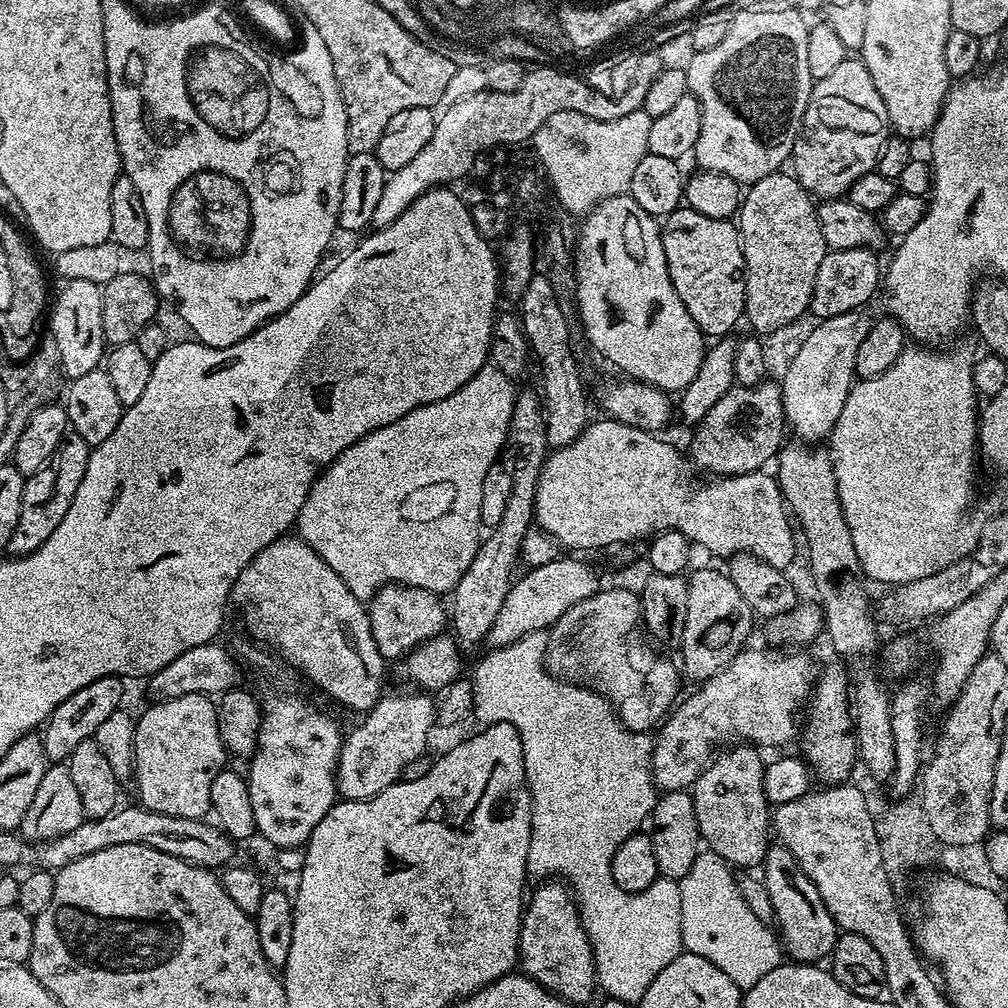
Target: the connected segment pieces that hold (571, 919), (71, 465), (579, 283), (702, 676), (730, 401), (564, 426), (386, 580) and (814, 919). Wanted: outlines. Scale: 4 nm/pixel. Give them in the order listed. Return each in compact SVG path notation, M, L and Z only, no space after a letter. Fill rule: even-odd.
M563 882L541 884L544 885L533 896L531 893L527 897L522 912L518 964L523 975L537 980L547 992L580 1006L598 992L592 947L568 885Z
M69 430L62 438L58 450L52 455L50 467L37 474L25 479L24 489L22 490L22 514L18 514L18 526L14 526L14 534L10 534L10 542L7 551L14 556L28 556L50 534L54 534L54 529L58 522L62 522L66 510L70 510L70 502L82 483L82 474L86 474L86 462L90 462L92 448L82 437Z
M627 194L607 196L605 200L598 200L596 205L583 217L584 225L580 228L580 237L574 240L574 273L576 290L576 311L578 320L584 323L584 336L592 343L596 352L601 352L616 368L621 368L625 377L641 380L643 384L652 384L656 388L669 394L679 394L684 391L690 382L694 382L694 374L698 374L698 366L702 366L702 358L706 351L706 337L700 328L690 318L690 310L682 306L682 298L678 298L678 290L674 290L674 282L670 282L670 270L666 266L666 250L662 250L662 238L660 237L661 225L657 217L646 214L638 202Z
M700 568L687 581L690 594L686 601L686 622L678 637L680 656L684 659L682 676L685 681L703 682L726 667L749 643L754 613L727 571Z
M765 378L752 388L734 386L695 425L690 460L713 477L758 472L779 453L786 437L786 396L775 379Z
M533 274L526 290L518 297L518 323L524 329L531 355L540 359L540 376L544 379L544 425L548 446L552 450L574 442L574 438L583 434L586 423L582 369L576 365L576 356L572 353L571 342L568 341L570 322L563 317L556 292L557 288L548 274Z
M489 362L484 365L482 370L478 370L464 386L454 390L454 394L450 394L438 402L418 406L402 418L390 422L388 426L368 432L361 440L350 445L345 452L338 454L338 458L317 476L312 484L312 489L306 494L306 500L302 502L302 508L296 518L294 528L300 539L305 540L319 554L322 562L326 562L326 566L330 566L330 570L334 570L334 574L338 574L338 578L342 578L342 582L346 582L346 586L350 586L350 594L354 594L354 598L367 602L375 596L378 589L386 584L405 584L411 588L430 590L437 594L448 594L456 587L462 574L466 574L466 566L470 566L474 554L480 549L482 539L480 527L482 482L486 478L490 466L499 458L500 451L504 448L504 439L510 426L510 414L514 410L517 389L512 388L512 384L514 384L513 377L507 376L502 369L495 368Z
M782 846L769 847L764 855L762 873L764 872L764 892L768 895L768 904L772 907L772 916L776 919L778 940L783 951L788 952L796 962L820 962L831 957L832 948L836 944L838 929L830 910L826 910L826 902L822 902L822 894L818 894L818 886L806 878L802 866Z

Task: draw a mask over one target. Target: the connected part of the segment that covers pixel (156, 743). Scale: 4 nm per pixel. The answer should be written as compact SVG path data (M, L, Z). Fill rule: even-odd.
M182 694L180 700L156 700L156 708L148 708L138 716L134 734L134 785L139 807L149 808L158 814L170 814L174 818L205 819L211 809L210 782L215 773L221 771L222 745L218 734L218 718L214 714L211 699L202 694Z

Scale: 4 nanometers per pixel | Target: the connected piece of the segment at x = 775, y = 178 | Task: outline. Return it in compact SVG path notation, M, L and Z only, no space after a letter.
M787 171L771 172L743 193L738 213L740 245L744 251L744 316L756 334L774 332L794 323L809 311L814 277L826 251L813 197Z

